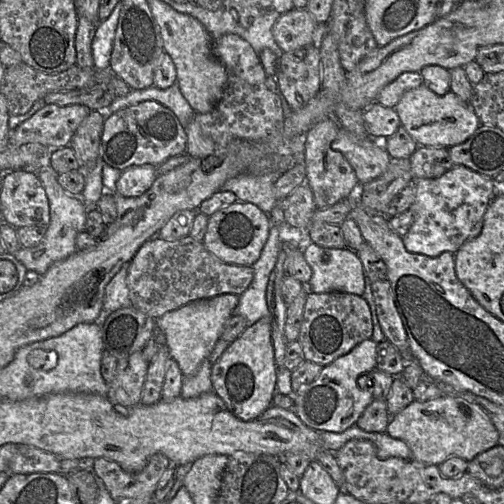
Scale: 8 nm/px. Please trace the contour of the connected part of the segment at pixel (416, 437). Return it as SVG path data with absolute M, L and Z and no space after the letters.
M448 395L427 401L414 399L390 418L386 433L404 441L411 450L412 459L427 465L439 465L453 457L469 462L500 442L499 432L482 407Z

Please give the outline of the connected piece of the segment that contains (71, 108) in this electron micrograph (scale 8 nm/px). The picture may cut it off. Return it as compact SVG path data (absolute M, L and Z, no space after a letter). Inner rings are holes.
M47 104L14 130L10 130L10 144L20 146L39 143L50 151L68 146L90 111L87 106L80 104Z

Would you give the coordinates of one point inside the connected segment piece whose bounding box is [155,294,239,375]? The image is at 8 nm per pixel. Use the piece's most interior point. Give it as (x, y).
(192, 331)

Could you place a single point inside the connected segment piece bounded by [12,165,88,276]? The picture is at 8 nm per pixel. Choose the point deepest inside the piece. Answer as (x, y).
(68, 213)

